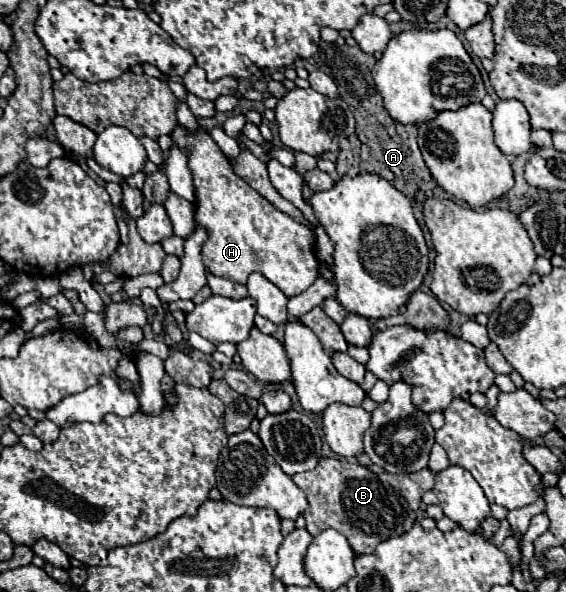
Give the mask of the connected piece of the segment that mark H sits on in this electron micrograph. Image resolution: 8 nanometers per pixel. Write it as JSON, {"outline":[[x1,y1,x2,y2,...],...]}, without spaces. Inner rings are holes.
{"outline":[[177,126,171,138,189,156,195,184,195,224,207,230,207,240,201,248,207,270,241,284,245,284,249,274,257,270,289,298,305,292,319,276,313,230,291,220,287,214,277,212,241,176,237,176,231,160,219,150,207,132,191,134],[253,252,257,252,257,258,253,258]]}

